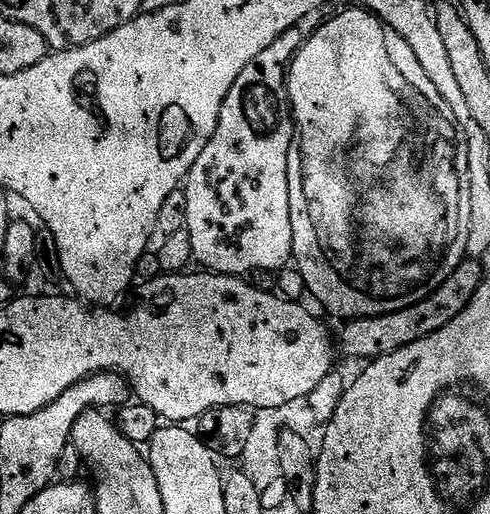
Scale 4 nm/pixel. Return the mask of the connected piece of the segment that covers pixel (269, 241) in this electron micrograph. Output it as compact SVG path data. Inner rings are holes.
M295 28L284 32L273 44L264 48L264 52L260 52L260 56L253 58L244 68L244 72L240 72L240 76L236 76L236 84L232 84L232 88L220 108L216 132L208 140L208 144L200 152L200 156L194 161L189 174L184 179L184 191L186 190L186 226L184 226L184 230L190 236L190 253L193 261L195 263L198 261L202 265L199 267L215 274L250 276L246 274L254 274L257 270L279 269L278 271L281 271L283 269L281 266L286 261L291 261L294 252L295 215L290 214L290 145L292 147L295 145L296 127L294 115L290 109L290 92L286 88L286 79L290 64L298 55L298 50L304 41L304 34L301 34L300 31L301 29Z

